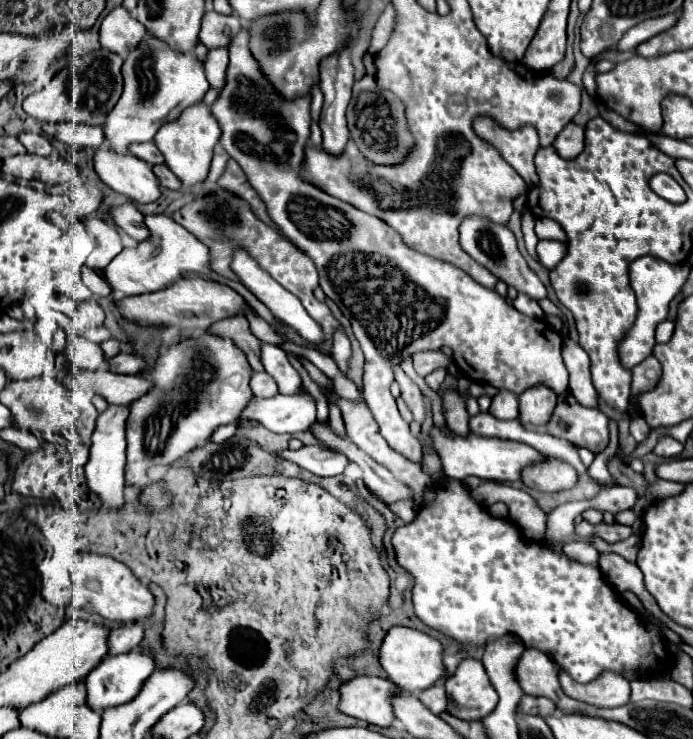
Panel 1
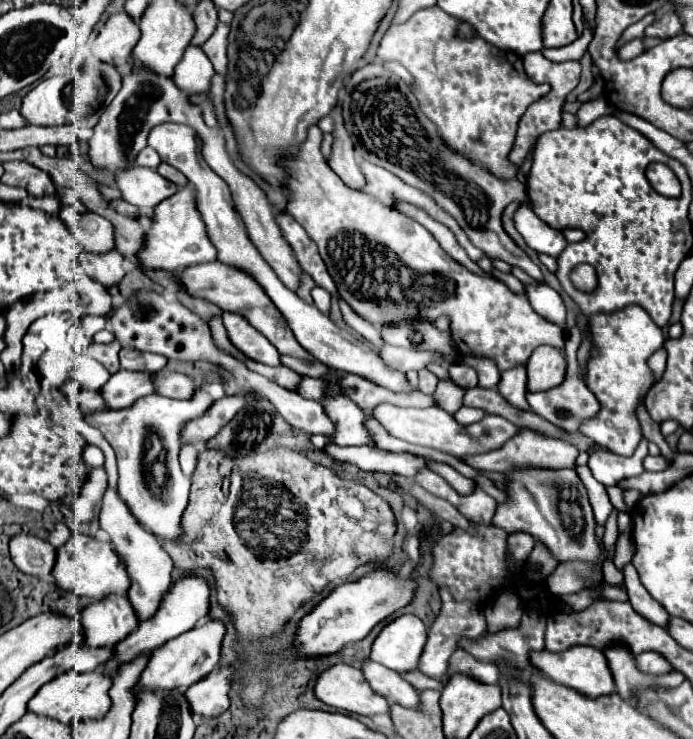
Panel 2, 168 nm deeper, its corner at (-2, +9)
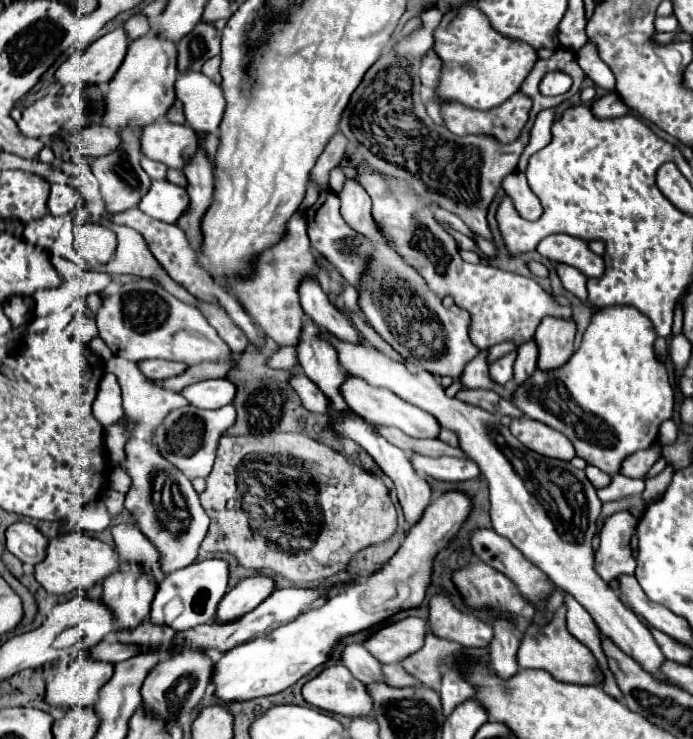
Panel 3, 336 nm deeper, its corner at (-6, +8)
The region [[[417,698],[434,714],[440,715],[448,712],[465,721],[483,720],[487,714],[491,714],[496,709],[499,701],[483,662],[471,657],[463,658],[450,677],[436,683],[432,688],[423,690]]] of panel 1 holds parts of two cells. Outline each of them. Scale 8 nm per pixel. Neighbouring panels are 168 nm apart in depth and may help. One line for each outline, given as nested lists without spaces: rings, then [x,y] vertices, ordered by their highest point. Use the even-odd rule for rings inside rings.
[[[463,658],[450,677],[443,680],[449,698],[448,713],[465,721],[483,720],[498,706],[499,697],[484,664]]]
[[[444,681],[436,683],[432,688],[423,690],[417,698],[434,714],[440,715],[449,711],[450,701],[445,690]]]

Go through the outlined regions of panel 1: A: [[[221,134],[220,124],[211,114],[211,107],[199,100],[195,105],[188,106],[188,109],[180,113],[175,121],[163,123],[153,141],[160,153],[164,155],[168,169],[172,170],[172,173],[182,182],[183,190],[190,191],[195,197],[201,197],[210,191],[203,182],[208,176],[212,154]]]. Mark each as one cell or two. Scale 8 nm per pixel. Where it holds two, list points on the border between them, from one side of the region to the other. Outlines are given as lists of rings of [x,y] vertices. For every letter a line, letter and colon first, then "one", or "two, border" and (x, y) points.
A: one

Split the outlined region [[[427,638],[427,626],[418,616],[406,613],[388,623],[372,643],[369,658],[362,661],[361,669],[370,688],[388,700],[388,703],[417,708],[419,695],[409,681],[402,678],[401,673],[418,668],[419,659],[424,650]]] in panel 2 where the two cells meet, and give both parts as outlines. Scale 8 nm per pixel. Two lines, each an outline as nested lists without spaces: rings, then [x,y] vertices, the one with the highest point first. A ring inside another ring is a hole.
[[[406,613],[388,623],[372,643],[369,659],[397,673],[418,668],[427,638],[427,626],[418,616]]]
[[[369,658],[364,659],[359,668],[370,688],[383,695],[389,704],[399,704],[412,709],[418,707],[418,692],[409,681],[402,678],[402,674]]]

